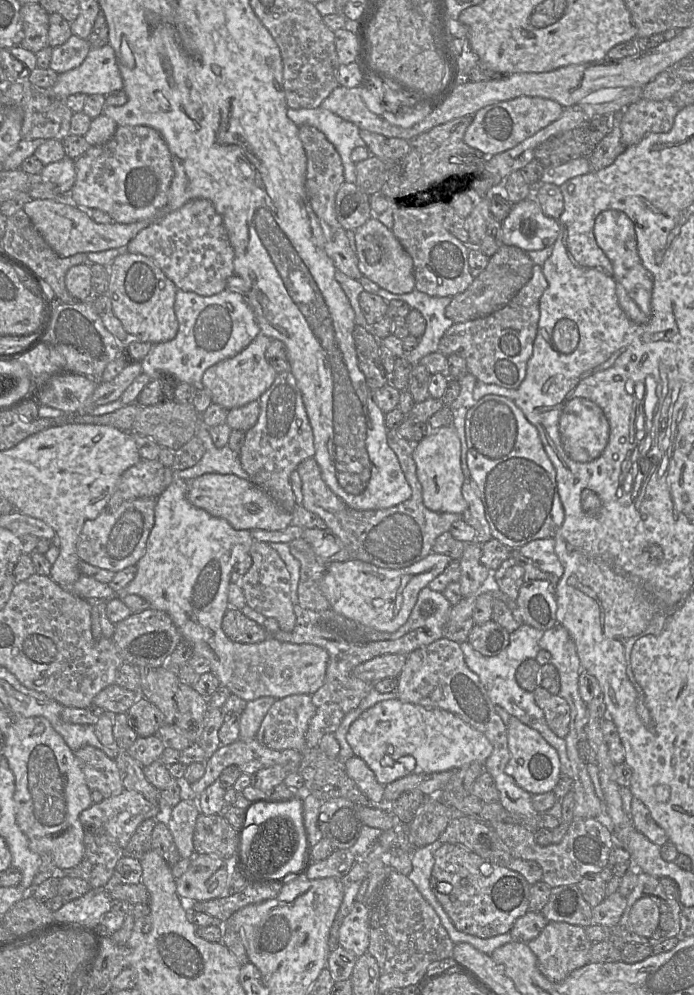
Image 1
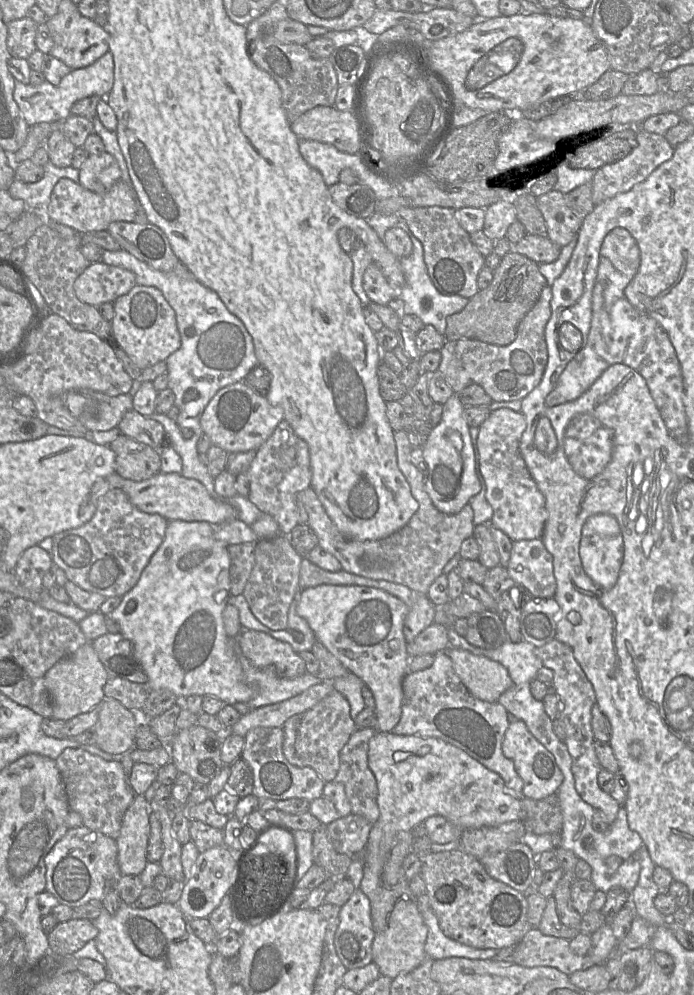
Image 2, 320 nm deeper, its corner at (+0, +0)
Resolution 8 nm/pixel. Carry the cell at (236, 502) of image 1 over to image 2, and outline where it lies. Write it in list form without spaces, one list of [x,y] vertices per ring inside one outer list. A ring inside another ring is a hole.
[[[114,472],[107,477],[107,482],[111,489],[118,488],[125,492],[130,502],[139,510],[149,514],[159,514],[169,521],[206,521],[218,526],[237,519],[235,508],[225,499],[215,500],[201,482],[186,478],[179,473],[159,472],[147,480],[136,482]]]

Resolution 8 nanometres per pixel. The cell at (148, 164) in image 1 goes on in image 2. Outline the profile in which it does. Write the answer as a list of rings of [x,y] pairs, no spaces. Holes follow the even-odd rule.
[[[61,178],[53,188],[49,203],[45,208],[45,219],[47,222],[56,222],[71,227],[80,234],[95,231],[107,230],[108,226],[117,221],[134,222],[140,212],[140,203],[132,183],[127,184],[119,180],[115,185],[104,194],[94,193],[79,183],[68,178]]]

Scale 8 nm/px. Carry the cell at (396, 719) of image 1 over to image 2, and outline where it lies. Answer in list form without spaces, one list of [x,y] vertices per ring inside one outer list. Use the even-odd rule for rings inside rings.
[[[377,731],[369,741],[368,766],[378,787],[379,819],[373,824],[364,848],[363,878],[359,889],[368,897],[374,930],[373,963],[383,976],[394,979],[417,968],[425,960],[427,926],[418,910],[416,897],[403,872],[403,861],[411,853],[412,829],[434,815],[440,815],[461,829],[496,826],[519,820],[520,797],[505,787],[503,779],[462,749],[439,738],[396,735]]]

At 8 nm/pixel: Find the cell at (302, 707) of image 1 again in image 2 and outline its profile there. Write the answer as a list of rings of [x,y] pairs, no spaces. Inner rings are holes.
[[[333,690],[312,708],[290,717],[283,725],[283,754],[288,762],[298,767],[310,767],[325,783],[334,781],[340,768],[340,752],[356,730],[350,715],[348,700]]]

